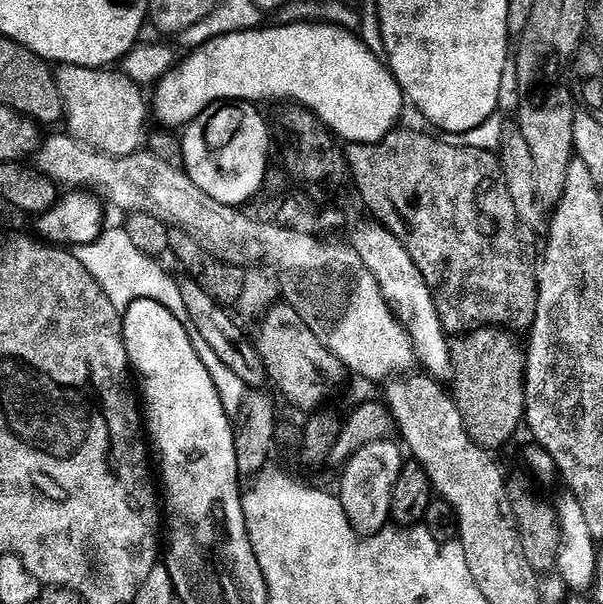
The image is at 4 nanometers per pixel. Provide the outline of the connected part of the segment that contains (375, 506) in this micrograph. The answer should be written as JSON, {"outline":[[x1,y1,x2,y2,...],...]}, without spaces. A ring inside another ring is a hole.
{"outline":[[391,439,373,441,373,445,365,445,365,449,351,456,342,468,337,494,349,521,360,536,375,535,388,526,391,519,393,485,397,485,397,477,405,462,404,448,396,443]]}

